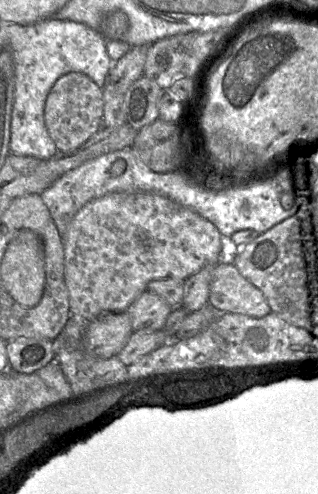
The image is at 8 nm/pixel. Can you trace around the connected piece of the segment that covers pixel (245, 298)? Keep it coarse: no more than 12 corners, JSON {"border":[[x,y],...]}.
{"border":[[232,262],[212,270],[216,312],[262,317],[264,294]]}

